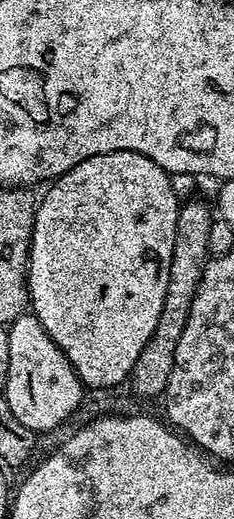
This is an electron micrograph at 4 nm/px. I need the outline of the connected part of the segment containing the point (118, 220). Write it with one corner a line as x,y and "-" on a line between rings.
116,150
96,154
68,170
63,176
57,177
49,185
43,200
37,201
34,209
34,229
30,235
30,251
26,265
26,286
30,290
29,307
32,315
38,319
40,326
44,326
46,333
56,342
56,346
66,355
68,362
82,379
83,385
90,388
114,388
117,384
125,385
130,378
130,371
136,366
136,358
152,338
152,330
156,330
156,322
160,322
160,314
164,306
164,298
170,281
170,267
172,266
172,246
176,238
178,225
178,209
180,199
174,193
171,173
165,172
152,158
139,152

